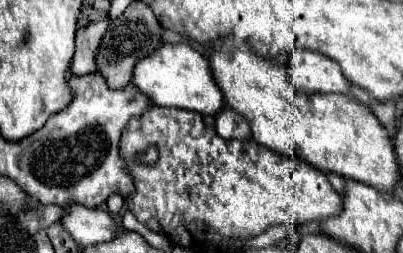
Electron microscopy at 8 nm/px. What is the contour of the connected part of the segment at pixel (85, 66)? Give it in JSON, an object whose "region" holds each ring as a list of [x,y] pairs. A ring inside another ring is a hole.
{"region":[[[104,17],[102,25],[88,25],[84,29],[78,29],[76,53],[74,53],[72,67],[70,67],[72,75],[96,73],[96,51],[100,47],[100,39],[104,37],[108,23],[110,23],[110,19]]]}

